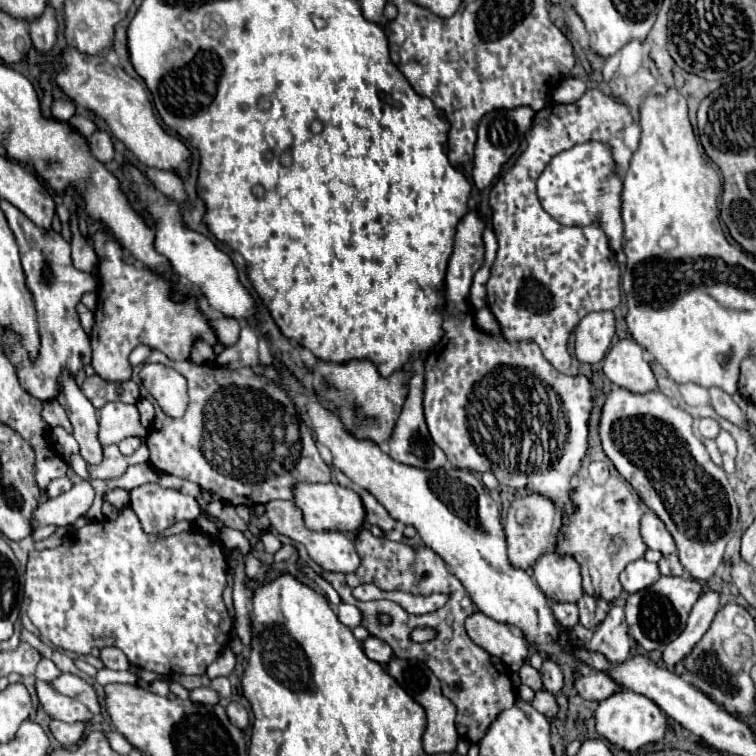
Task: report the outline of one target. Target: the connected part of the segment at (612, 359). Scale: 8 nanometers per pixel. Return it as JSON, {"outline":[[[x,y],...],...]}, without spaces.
{"outline":[[[630,338],[616,342],[616,346],[604,356],[602,364],[608,380],[620,388],[636,394],[658,390],[650,364],[642,356],[642,346]]]}

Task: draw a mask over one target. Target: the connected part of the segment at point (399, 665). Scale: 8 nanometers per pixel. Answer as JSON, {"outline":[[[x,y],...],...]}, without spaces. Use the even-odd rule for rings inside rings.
{"outline":[[[392,658],[388,662],[388,674],[394,676],[398,680],[398,684],[402,688],[406,688],[406,692],[418,702],[422,704],[422,708],[426,710],[426,716],[428,716],[428,726],[426,726],[426,732],[422,736],[424,740],[424,752],[426,754],[440,754],[440,752],[454,752],[456,750],[456,744],[458,744],[458,732],[456,732],[456,706],[442,694],[440,690],[440,680],[434,676],[434,672],[420,664],[420,662],[414,662],[414,660],[400,660],[400,658]]]}

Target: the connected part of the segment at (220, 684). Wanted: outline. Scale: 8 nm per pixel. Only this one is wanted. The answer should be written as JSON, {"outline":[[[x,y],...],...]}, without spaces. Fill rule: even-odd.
{"outline":[[[214,678],[210,682],[210,688],[216,690],[218,696],[224,696],[224,698],[230,696],[230,682],[228,682],[228,678]]]}

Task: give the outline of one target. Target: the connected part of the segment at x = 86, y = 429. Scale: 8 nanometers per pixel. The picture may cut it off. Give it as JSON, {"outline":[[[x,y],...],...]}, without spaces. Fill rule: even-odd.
{"outline":[[[62,374],[64,388],[56,396],[56,400],[64,406],[70,422],[72,422],[72,436],[80,444],[80,456],[88,464],[100,464],[102,456],[102,444],[98,442],[98,418],[96,408],[92,408],[92,402],[82,394],[82,390],[76,386],[76,382]]]}

